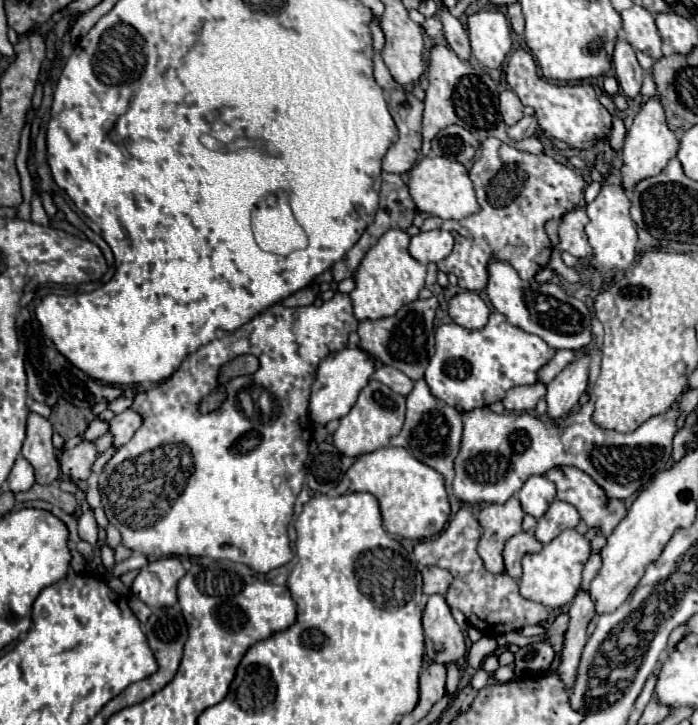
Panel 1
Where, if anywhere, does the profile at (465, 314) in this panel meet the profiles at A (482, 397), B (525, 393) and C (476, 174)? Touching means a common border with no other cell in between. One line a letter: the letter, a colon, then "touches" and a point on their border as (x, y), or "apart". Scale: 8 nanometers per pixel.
A: touches (470, 328)
B: apart
C: touches (471, 290)

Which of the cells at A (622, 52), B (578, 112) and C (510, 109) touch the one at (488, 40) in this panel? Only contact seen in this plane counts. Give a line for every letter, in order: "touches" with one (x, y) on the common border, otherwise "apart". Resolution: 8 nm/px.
A: apart
B: touches (508, 55)
C: apart

